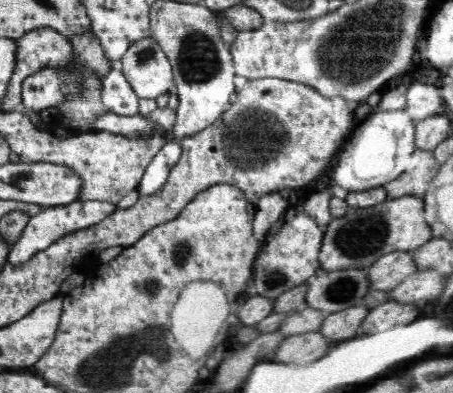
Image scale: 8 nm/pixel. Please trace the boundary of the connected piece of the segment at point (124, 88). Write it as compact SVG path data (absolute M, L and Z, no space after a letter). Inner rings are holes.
M120 64L111 68L102 79L101 101L106 111L117 115L132 116L138 114L139 98L135 95L133 88Z

